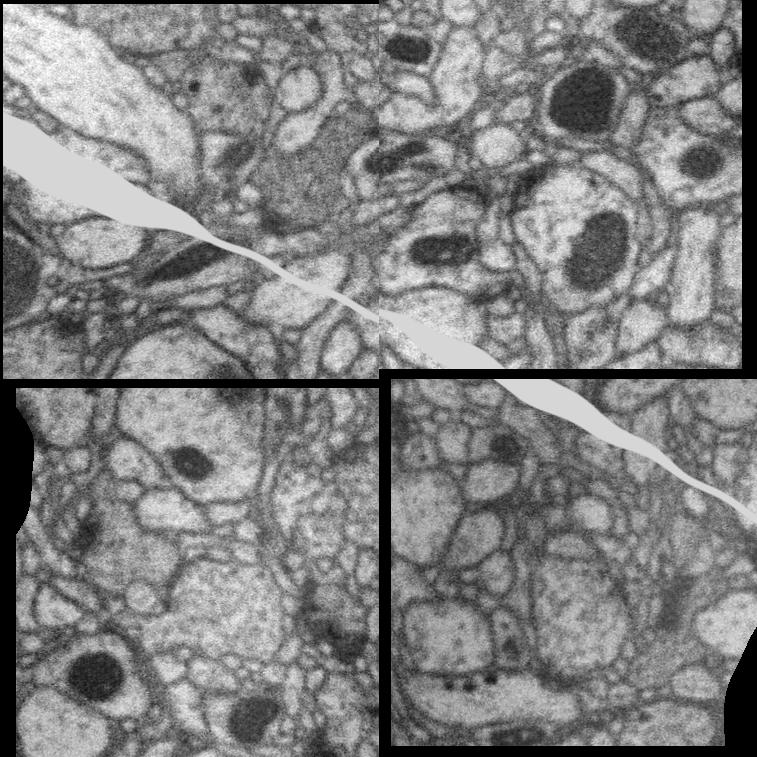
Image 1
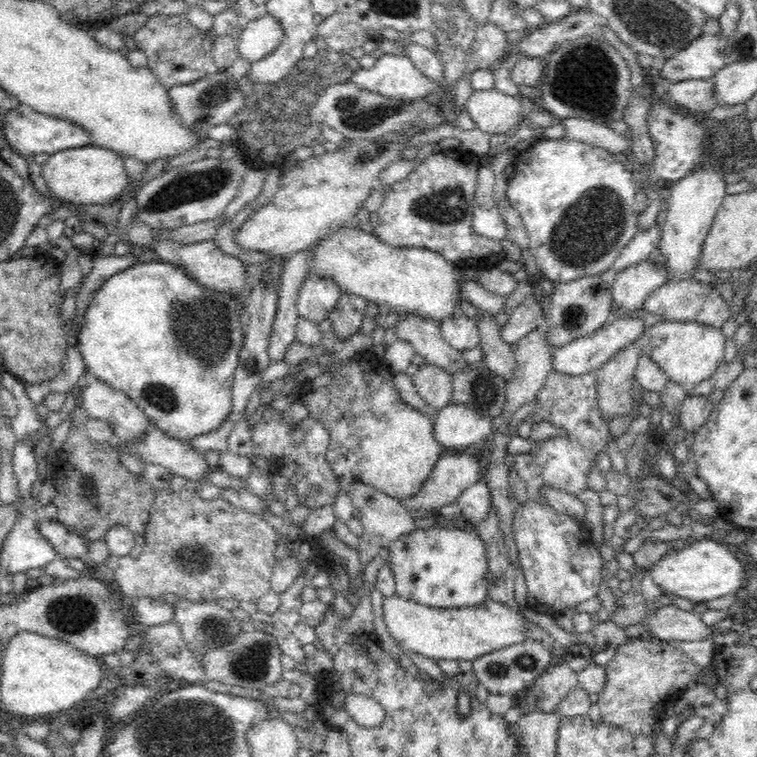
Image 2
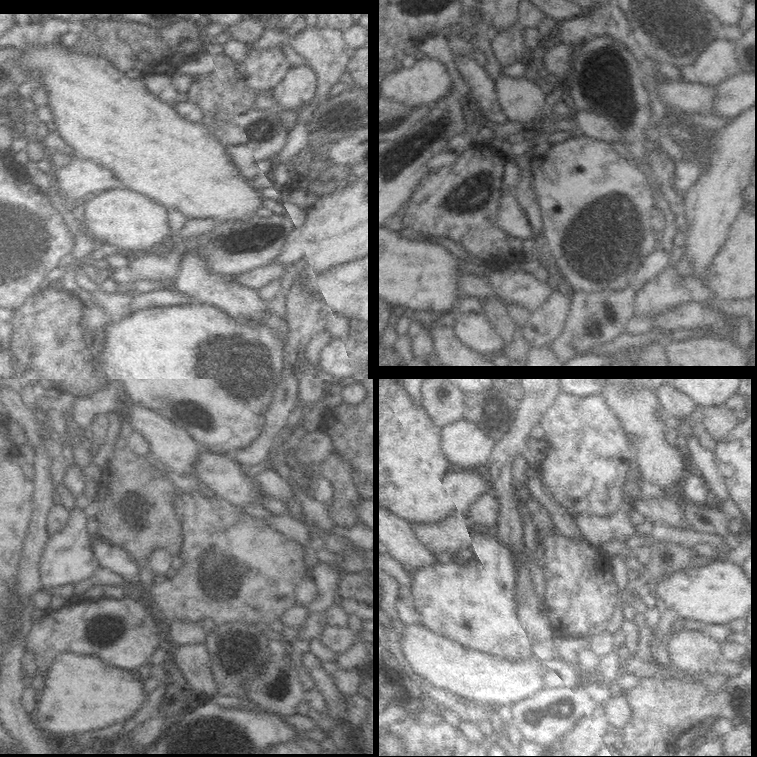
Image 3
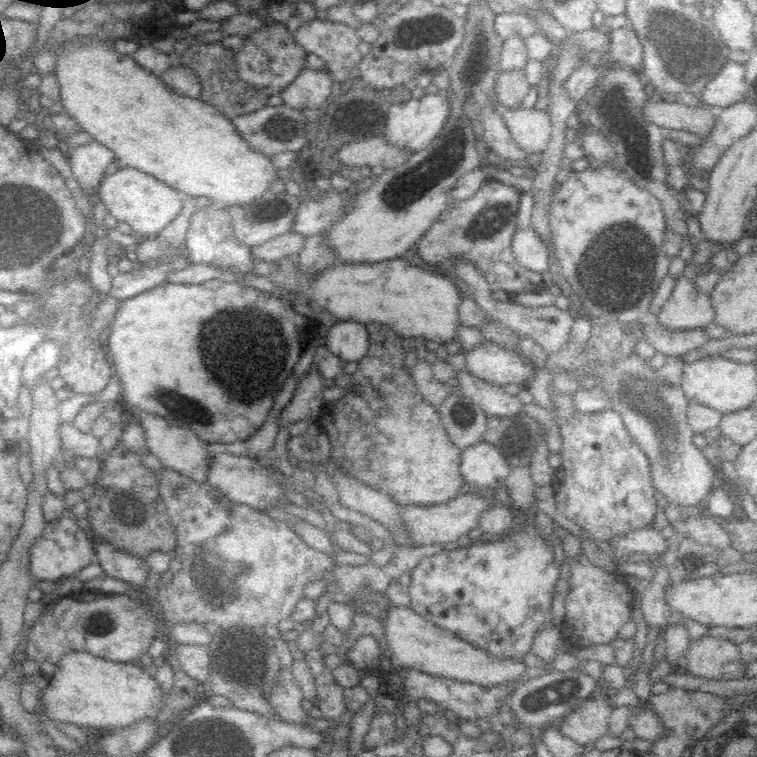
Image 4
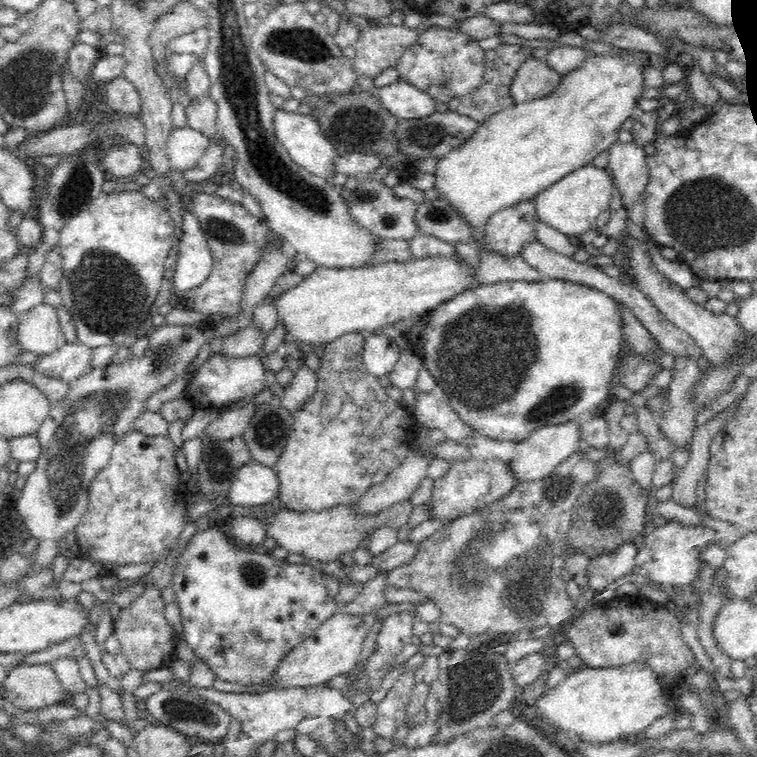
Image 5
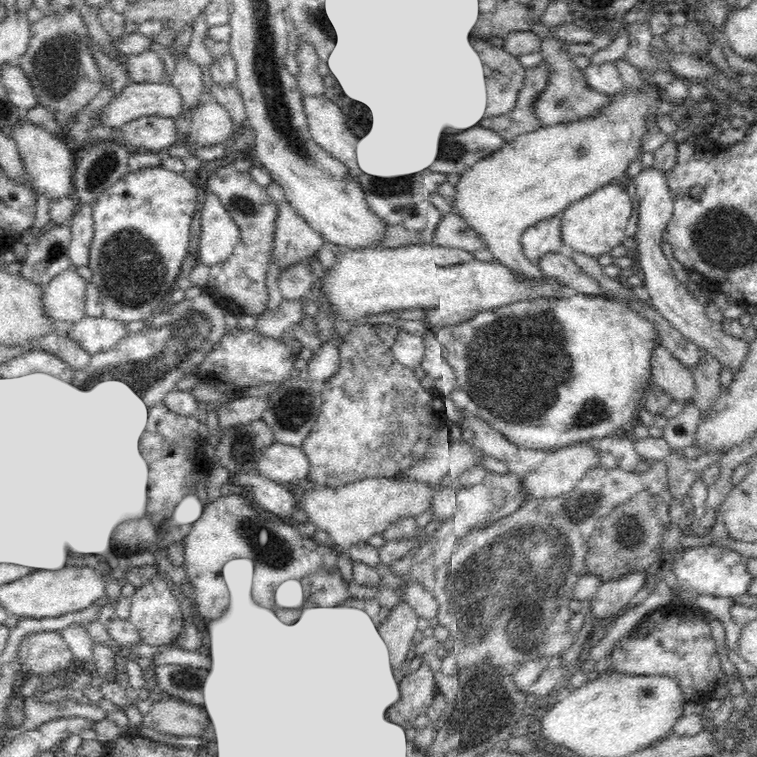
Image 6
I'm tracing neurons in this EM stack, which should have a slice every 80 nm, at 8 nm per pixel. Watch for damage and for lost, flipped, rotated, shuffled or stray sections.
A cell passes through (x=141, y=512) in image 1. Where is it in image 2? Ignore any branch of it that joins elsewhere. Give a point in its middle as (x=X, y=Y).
(x=179, y=457)

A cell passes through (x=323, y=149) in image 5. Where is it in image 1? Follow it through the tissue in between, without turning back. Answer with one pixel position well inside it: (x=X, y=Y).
(x=455, y=79)

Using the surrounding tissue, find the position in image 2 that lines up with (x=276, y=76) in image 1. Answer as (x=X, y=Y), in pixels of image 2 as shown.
(x=235, y=23)

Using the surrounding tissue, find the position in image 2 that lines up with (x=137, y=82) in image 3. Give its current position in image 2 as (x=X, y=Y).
(x=80, y=34)

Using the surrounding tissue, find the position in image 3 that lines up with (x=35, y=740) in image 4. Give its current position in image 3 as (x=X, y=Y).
(x=38, y=748)

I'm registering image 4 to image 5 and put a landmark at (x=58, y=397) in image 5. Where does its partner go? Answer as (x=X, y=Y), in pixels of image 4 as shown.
(x=673, y=373)

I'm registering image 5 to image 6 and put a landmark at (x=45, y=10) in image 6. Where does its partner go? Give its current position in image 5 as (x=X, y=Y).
(x=3, y=40)

